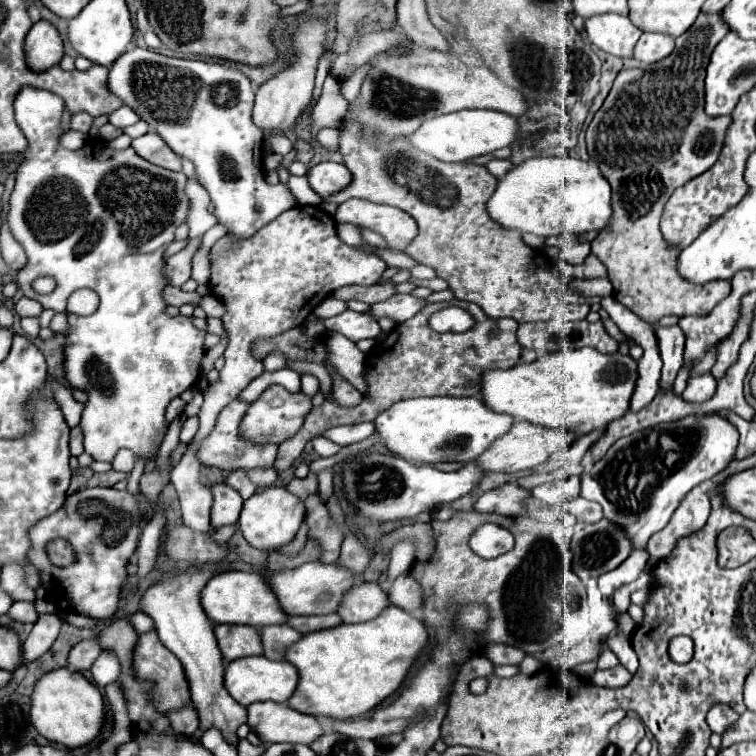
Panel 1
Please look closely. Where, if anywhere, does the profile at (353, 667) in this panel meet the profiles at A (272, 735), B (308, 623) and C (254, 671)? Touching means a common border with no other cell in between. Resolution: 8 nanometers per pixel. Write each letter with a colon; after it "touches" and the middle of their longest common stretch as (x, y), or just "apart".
A: touches (301, 711)
B: touches (322, 629)
C: touches (297, 675)

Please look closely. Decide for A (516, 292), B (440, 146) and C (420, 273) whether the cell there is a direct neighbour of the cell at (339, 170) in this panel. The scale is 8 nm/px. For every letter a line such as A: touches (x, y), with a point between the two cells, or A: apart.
A: touches (348, 183)
B: apart
C: apart

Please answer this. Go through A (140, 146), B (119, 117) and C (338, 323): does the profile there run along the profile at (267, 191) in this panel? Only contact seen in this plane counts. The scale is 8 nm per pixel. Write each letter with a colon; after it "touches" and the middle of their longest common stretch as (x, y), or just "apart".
A: touches (166, 143)
B: touches (133, 109)
C: apart

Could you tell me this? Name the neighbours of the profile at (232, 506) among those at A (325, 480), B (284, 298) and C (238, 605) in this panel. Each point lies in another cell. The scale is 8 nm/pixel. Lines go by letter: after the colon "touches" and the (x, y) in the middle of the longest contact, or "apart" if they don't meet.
A: apart
B: touches (210, 508)
C: apart

